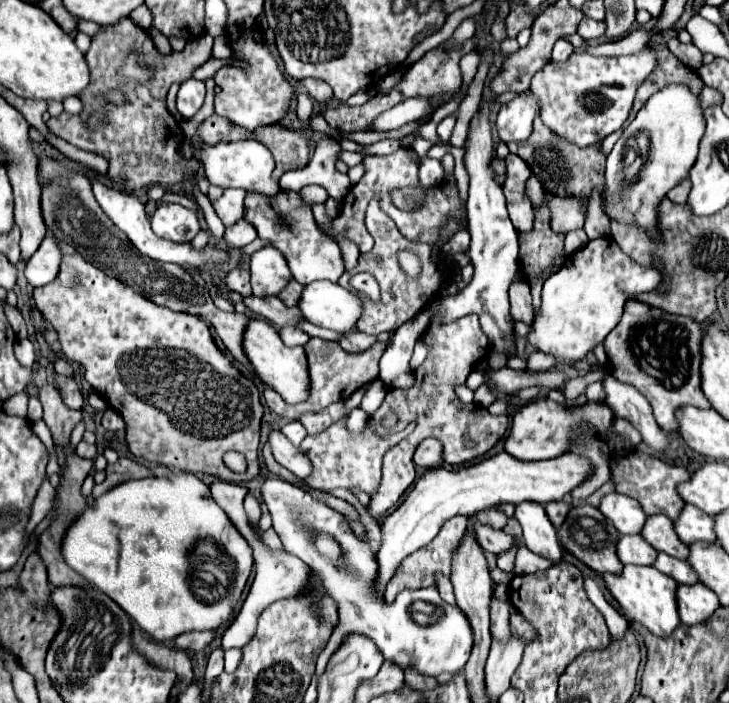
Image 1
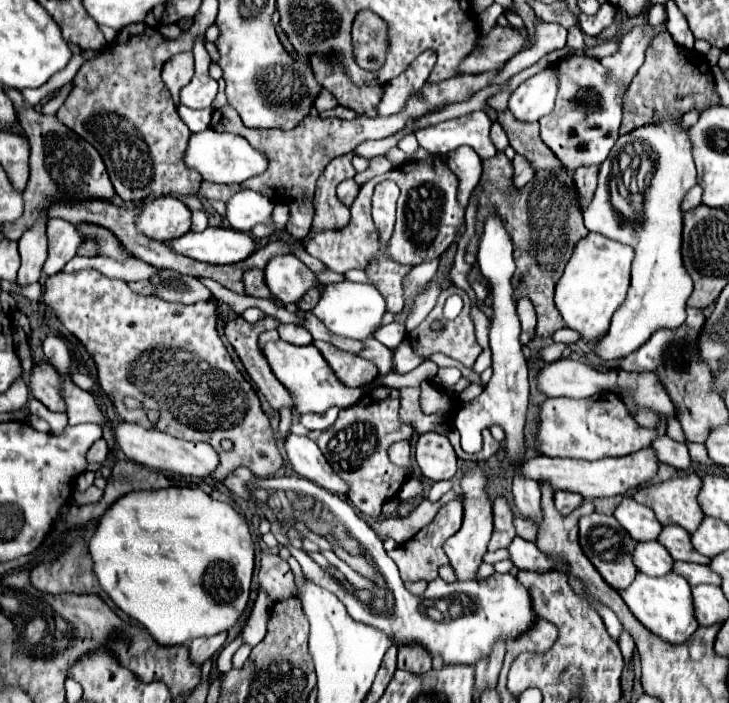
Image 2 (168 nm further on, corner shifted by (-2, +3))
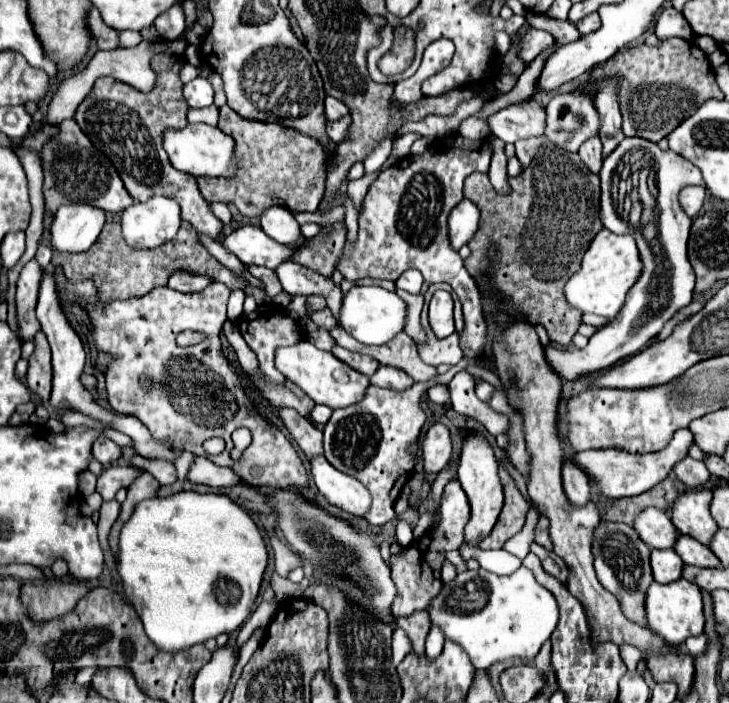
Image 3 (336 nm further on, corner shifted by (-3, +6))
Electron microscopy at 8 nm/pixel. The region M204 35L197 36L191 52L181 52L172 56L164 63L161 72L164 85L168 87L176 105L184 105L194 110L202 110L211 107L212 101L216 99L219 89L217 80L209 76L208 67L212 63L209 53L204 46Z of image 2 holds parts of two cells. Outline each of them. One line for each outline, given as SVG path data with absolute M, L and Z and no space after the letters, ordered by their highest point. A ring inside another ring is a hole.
M204 35L197 36L195 39L191 50L194 53L194 77L179 92L180 105L194 110L211 107L219 89L218 81L213 80L208 75L208 67L212 63L212 59L210 59L209 53L204 46L204 40Z
M192 51L178 53L164 63L161 77L164 85L171 92L176 105L180 105L179 92L181 88L190 83L190 80L194 77L194 73L195 63Z

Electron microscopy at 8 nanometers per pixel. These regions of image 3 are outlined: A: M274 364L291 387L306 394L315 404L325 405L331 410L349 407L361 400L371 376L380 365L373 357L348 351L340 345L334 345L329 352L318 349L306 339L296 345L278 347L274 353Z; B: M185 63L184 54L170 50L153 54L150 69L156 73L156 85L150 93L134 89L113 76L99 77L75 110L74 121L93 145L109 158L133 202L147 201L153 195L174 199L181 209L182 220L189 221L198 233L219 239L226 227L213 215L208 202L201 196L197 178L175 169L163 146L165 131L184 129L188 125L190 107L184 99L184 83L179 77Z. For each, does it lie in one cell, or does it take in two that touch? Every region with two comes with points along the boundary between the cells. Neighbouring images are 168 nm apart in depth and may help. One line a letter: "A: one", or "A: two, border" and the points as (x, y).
A: two, border (329, 352), (350, 368), (369, 378)
B: one

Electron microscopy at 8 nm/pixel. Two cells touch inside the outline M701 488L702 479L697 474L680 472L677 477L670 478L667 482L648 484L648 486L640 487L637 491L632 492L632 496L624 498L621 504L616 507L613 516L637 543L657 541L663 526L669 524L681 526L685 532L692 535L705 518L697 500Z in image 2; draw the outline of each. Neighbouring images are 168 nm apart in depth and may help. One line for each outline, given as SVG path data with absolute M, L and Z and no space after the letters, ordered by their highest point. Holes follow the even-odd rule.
M680 472L677 477L670 478L667 482L640 487L637 491L632 492L632 497L636 502L652 509L658 522L663 526L676 524L692 535L705 518L705 514L702 512L700 503L697 500L701 488L702 479L697 474L694 472L691 474Z
M632 496L621 501L613 516L637 543L657 541L663 530L653 510L636 502Z

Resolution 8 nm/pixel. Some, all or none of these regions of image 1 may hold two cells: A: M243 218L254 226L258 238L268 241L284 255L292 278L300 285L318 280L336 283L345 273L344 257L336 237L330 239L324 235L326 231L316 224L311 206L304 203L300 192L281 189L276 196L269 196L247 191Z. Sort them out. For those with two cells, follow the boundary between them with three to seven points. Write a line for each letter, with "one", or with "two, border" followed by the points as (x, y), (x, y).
A: one

